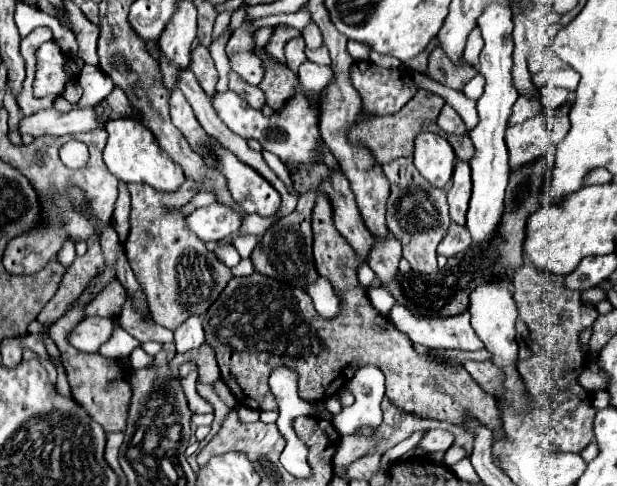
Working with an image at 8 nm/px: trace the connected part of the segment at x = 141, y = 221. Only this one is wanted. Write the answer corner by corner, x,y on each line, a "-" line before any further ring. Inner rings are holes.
186,180
174,194
158,194
158,190
142,184
128,184
128,190
132,198
130,234
124,242
128,262
138,278
142,278
142,286
146,286
154,320
168,330
176,330
188,316
206,314
230,282
232,272
214,252
208,252
202,240
186,230
182,214
164,214
164,206
180,208
196,194
194,182
-
148,224
150,230
146,228

